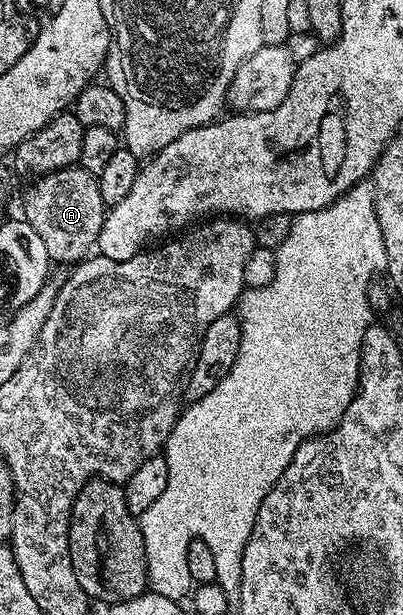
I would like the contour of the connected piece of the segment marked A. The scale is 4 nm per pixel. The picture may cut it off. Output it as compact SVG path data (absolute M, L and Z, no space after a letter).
M81 166L66 167L34 180L23 199L22 218L26 219L45 245L52 264L74 265L96 250L105 208L96 176Z

